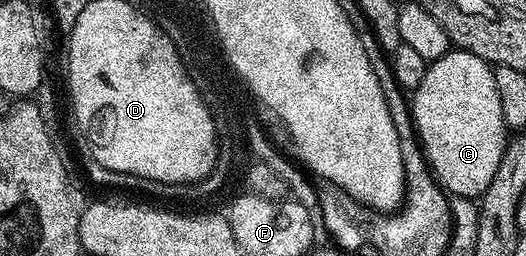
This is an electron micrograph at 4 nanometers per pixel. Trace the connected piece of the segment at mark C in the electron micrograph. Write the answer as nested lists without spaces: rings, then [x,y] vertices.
[[[449,49],[443,57],[435,59],[433,63],[428,64],[426,77],[422,77],[422,85],[411,92],[410,106],[412,109],[412,122],[416,124],[416,134],[420,141],[420,146],[424,149],[424,157],[428,161],[429,167],[432,168],[432,174],[436,176],[441,187],[444,188],[448,195],[461,195],[473,201],[479,200],[484,190],[494,181],[494,173],[498,173],[498,165],[504,160],[504,149],[506,146],[506,128],[502,121],[502,101],[498,101],[498,85],[494,85],[494,70],[482,57],[478,57],[469,51],[459,49]]]

